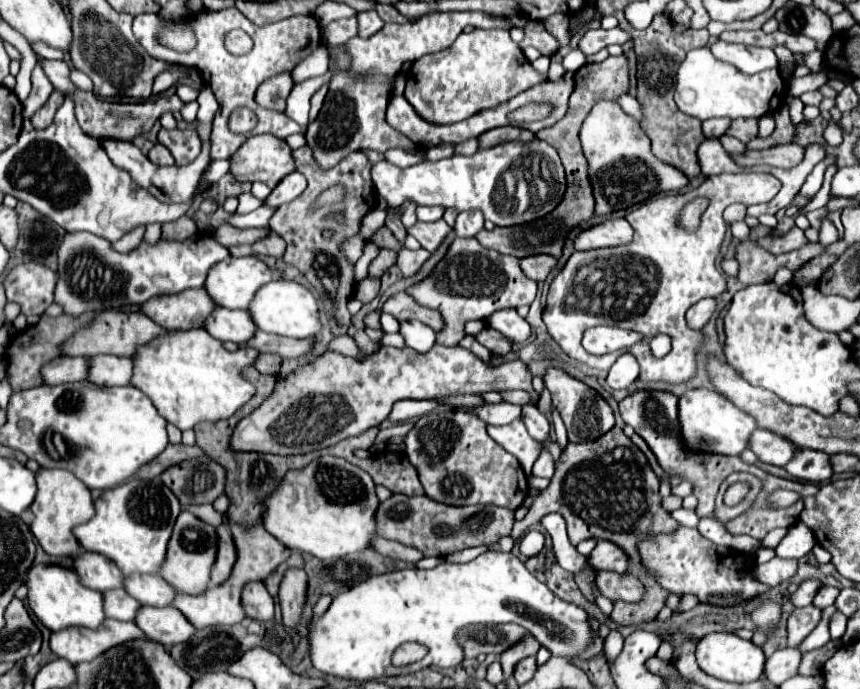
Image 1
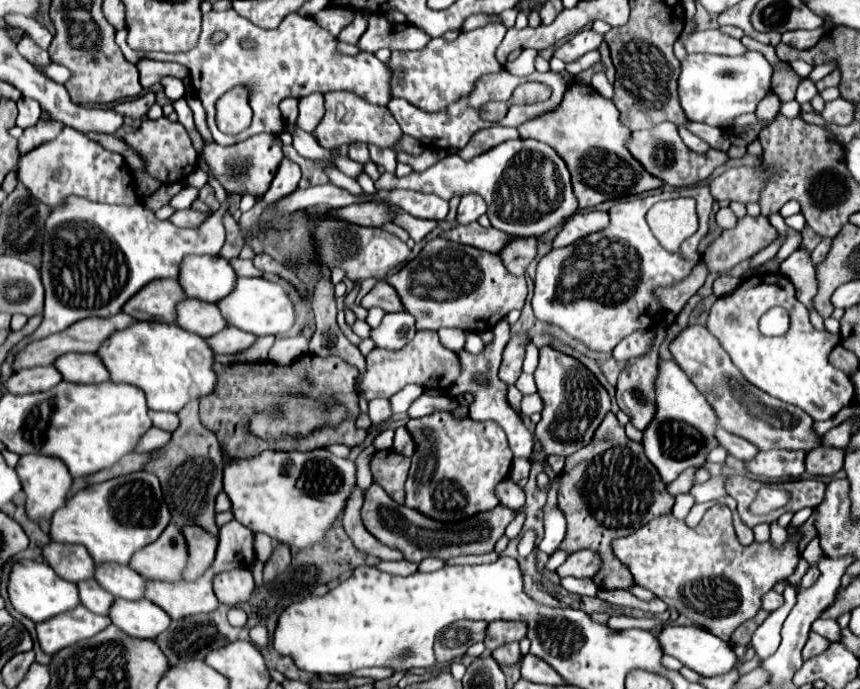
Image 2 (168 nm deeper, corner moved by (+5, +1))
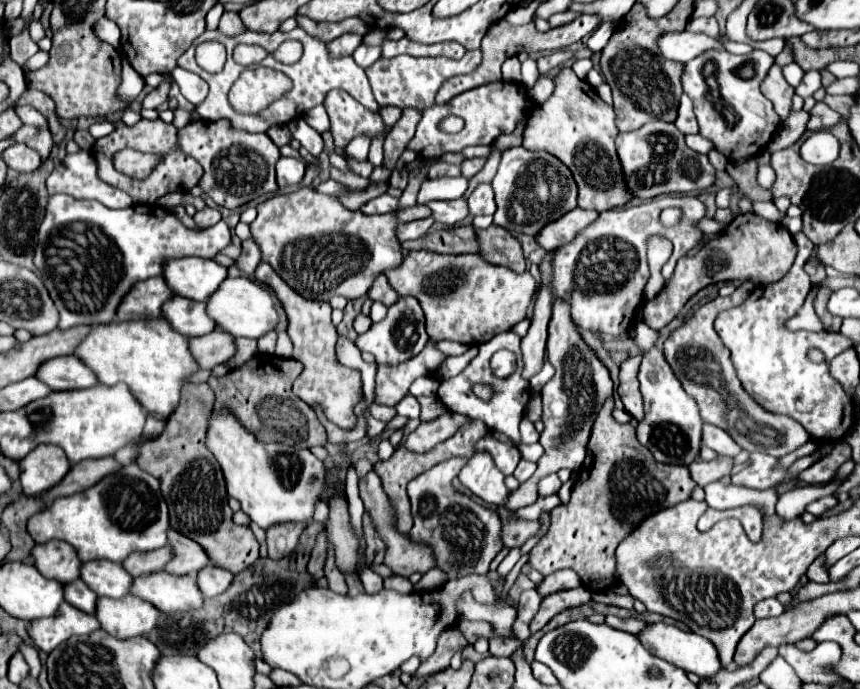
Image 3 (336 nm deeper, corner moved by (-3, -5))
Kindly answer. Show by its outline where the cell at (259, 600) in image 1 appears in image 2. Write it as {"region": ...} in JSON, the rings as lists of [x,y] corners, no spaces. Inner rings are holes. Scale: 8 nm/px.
{"region":[[[235,568],[229,572],[221,572],[213,578],[215,596],[229,606],[237,606],[249,600],[253,588],[255,588],[255,582],[247,568]]]}

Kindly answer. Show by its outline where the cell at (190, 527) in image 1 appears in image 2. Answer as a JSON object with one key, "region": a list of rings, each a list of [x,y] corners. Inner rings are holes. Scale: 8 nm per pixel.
{"region":[[[171,522],[165,532],[145,548],[139,548],[129,566],[149,580],[179,580],[185,568],[187,548],[181,530]]]}

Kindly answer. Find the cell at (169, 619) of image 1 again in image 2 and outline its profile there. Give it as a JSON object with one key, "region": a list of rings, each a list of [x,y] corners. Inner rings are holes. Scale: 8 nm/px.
{"region":[[[115,598],[109,610],[111,622],[133,638],[149,638],[153,640],[165,628],[169,628],[171,618],[165,610],[157,608],[157,604],[141,598],[141,600],[121,600]]]}

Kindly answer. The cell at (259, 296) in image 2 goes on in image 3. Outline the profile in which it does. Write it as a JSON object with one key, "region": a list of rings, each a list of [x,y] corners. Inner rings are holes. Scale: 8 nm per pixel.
{"region":[[[227,278],[209,298],[207,312],[225,332],[243,338],[261,338],[267,332],[275,330],[279,324],[279,314],[273,304],[273,292],[259,282],[251,282],[249,278]]]}

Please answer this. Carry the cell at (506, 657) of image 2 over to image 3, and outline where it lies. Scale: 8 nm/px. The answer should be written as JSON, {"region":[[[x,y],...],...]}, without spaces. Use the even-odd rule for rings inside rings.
{"region":[[[493,638],[491,642],[489,642],[489,652],[493,654],[493,656],[497,656],[497,658],[511,658],[511,654],[515,652],[515,650],[519,650],[521,648],[521,640],[517,640],[517,638]]]}

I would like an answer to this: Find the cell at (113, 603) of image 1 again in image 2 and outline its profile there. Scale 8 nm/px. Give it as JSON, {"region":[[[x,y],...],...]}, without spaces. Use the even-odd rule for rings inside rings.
{"region":[[[81,580],[81,582],[77,582],[77,590],[79,590],[79,600],[81,600],[81,604],[87,608],[87,610],[91,610],[91,612],[95,612],[95,614],[101,614],[101,616],[105,616],[107,612],[109,612],[109,608],[111,608],[111,604],[113,604],[113,596],[109,596],[109,592],[105,592],[95,580]]]}

